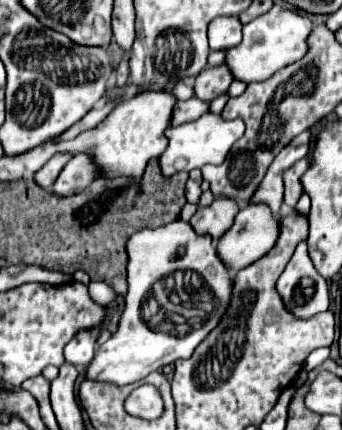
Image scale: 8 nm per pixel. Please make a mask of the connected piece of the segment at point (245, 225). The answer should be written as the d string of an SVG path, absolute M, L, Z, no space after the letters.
M245 205L237 213L231 229L219 239L217 255L231 271L239 271L257 261L259 257L263 257L265 251L269 251L277 241L277 235L279 235L279 217L271 215L267 205Z

